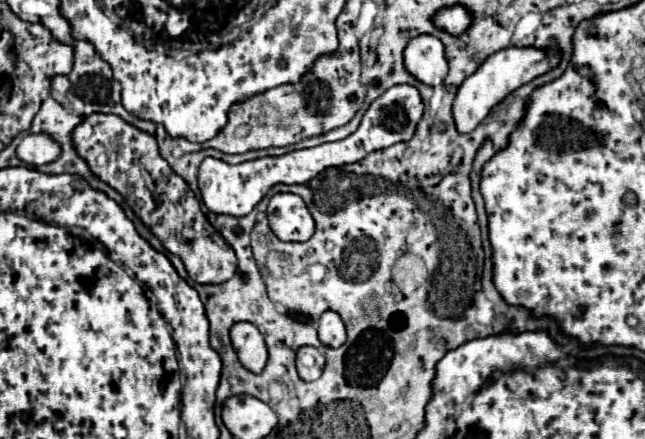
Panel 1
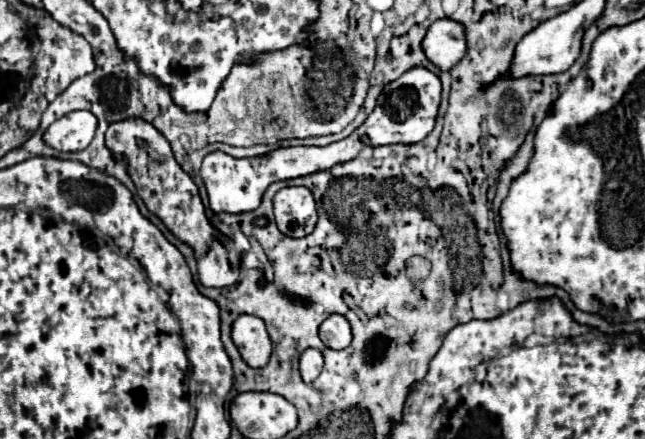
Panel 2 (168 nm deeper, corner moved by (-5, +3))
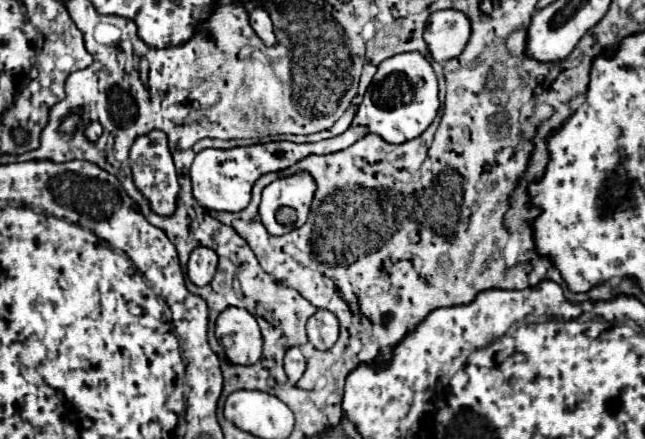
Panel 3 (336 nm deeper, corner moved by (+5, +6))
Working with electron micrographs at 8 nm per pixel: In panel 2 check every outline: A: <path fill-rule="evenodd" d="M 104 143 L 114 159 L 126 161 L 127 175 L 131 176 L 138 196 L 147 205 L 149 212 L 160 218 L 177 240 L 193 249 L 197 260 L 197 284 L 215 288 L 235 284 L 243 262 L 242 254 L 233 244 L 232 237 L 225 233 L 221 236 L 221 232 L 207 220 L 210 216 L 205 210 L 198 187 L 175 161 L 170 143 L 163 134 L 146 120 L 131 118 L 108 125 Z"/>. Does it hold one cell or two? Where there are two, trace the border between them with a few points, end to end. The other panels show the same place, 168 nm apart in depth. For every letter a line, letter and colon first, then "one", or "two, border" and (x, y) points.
A: one

